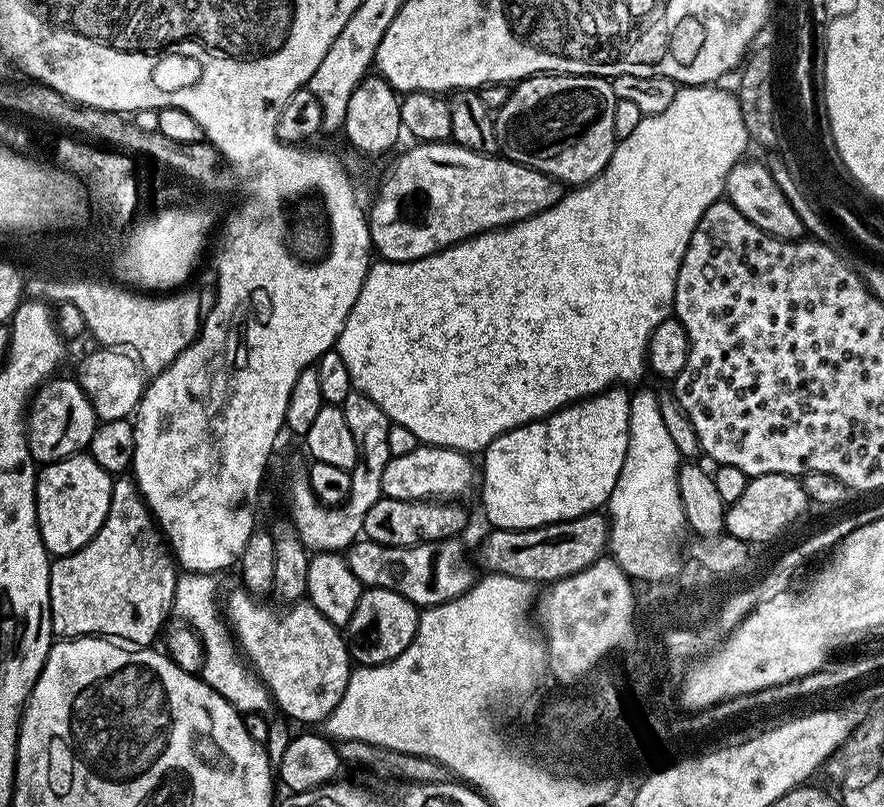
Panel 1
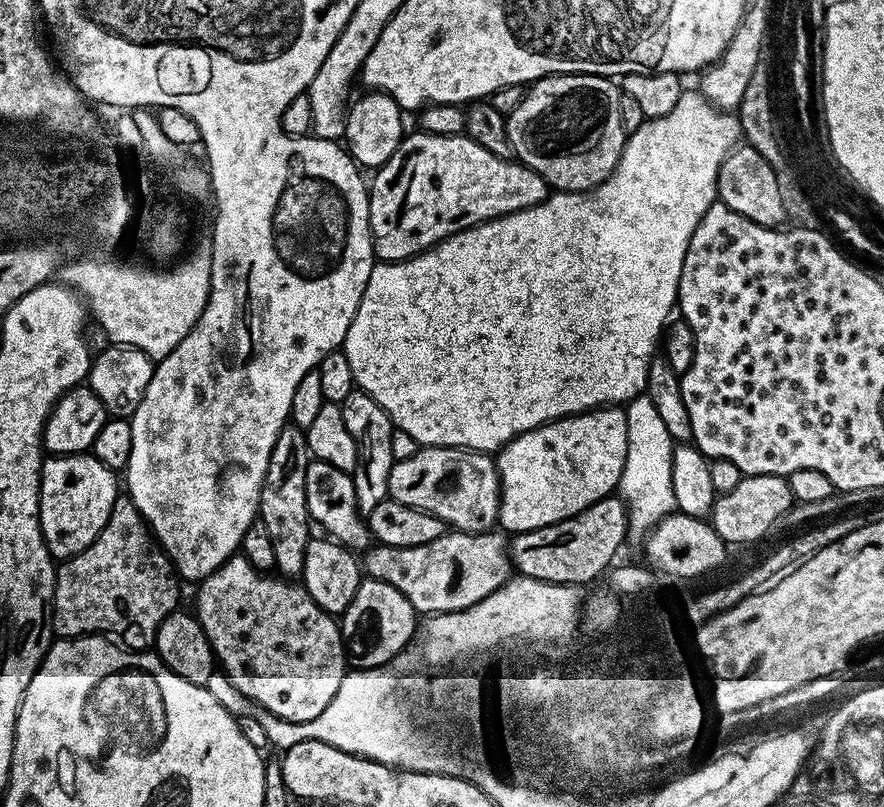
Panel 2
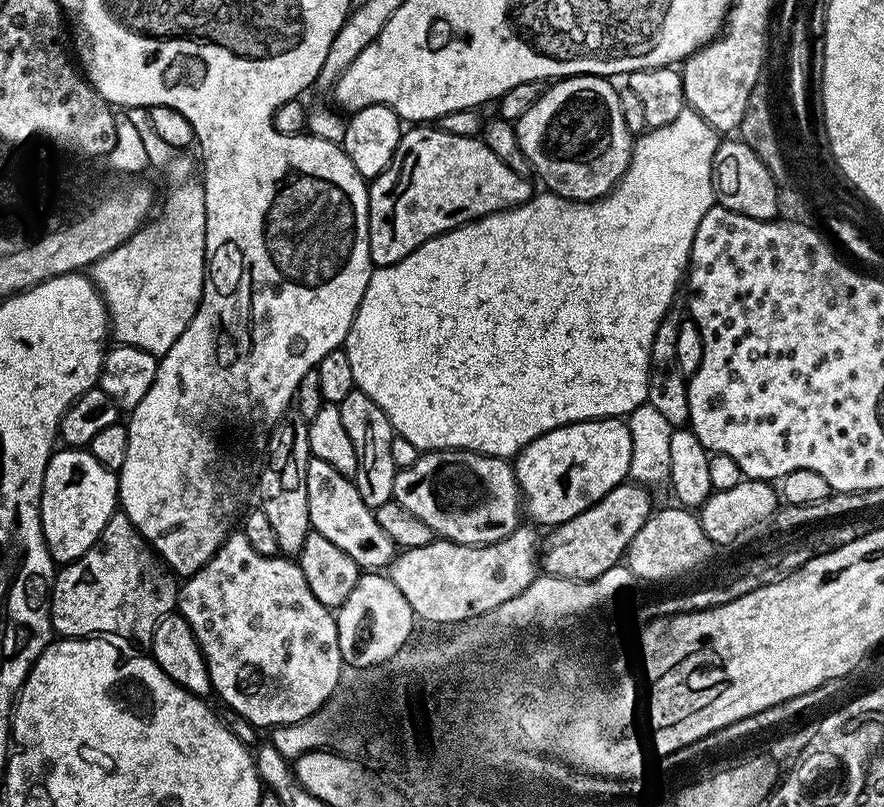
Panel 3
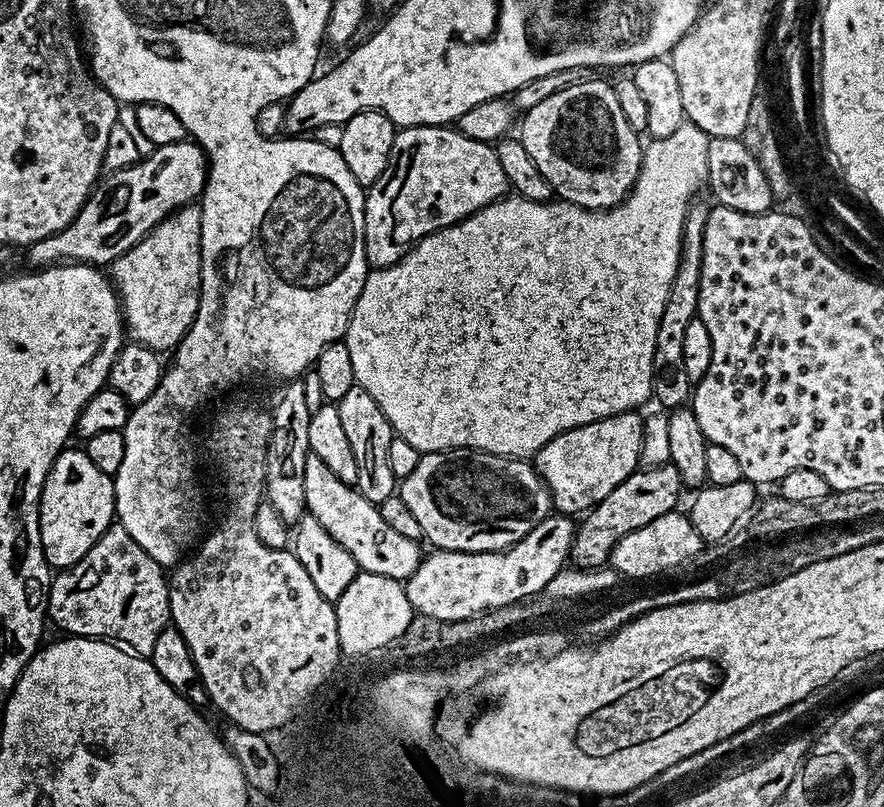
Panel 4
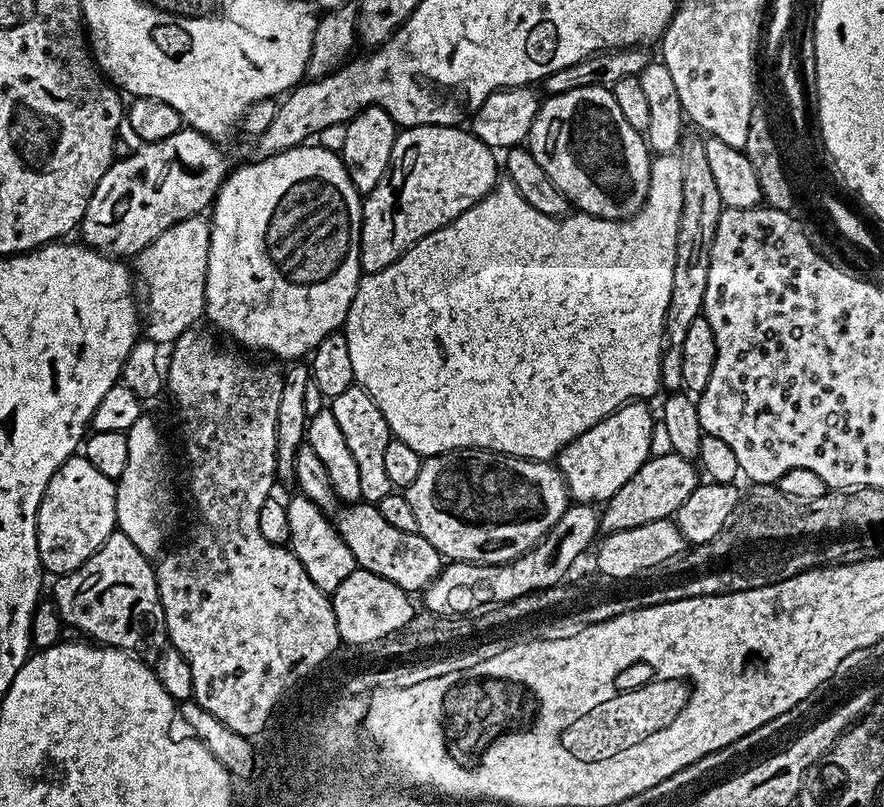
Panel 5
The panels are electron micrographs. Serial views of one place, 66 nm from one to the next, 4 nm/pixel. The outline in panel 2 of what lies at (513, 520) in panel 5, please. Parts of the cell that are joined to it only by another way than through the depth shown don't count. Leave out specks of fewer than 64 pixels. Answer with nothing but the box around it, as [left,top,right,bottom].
[388,447,500,532]

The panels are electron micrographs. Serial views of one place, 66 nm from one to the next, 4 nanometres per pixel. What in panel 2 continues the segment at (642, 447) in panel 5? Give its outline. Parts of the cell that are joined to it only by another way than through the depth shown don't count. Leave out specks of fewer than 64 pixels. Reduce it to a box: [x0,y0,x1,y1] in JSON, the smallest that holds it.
[494,406,626,534]

